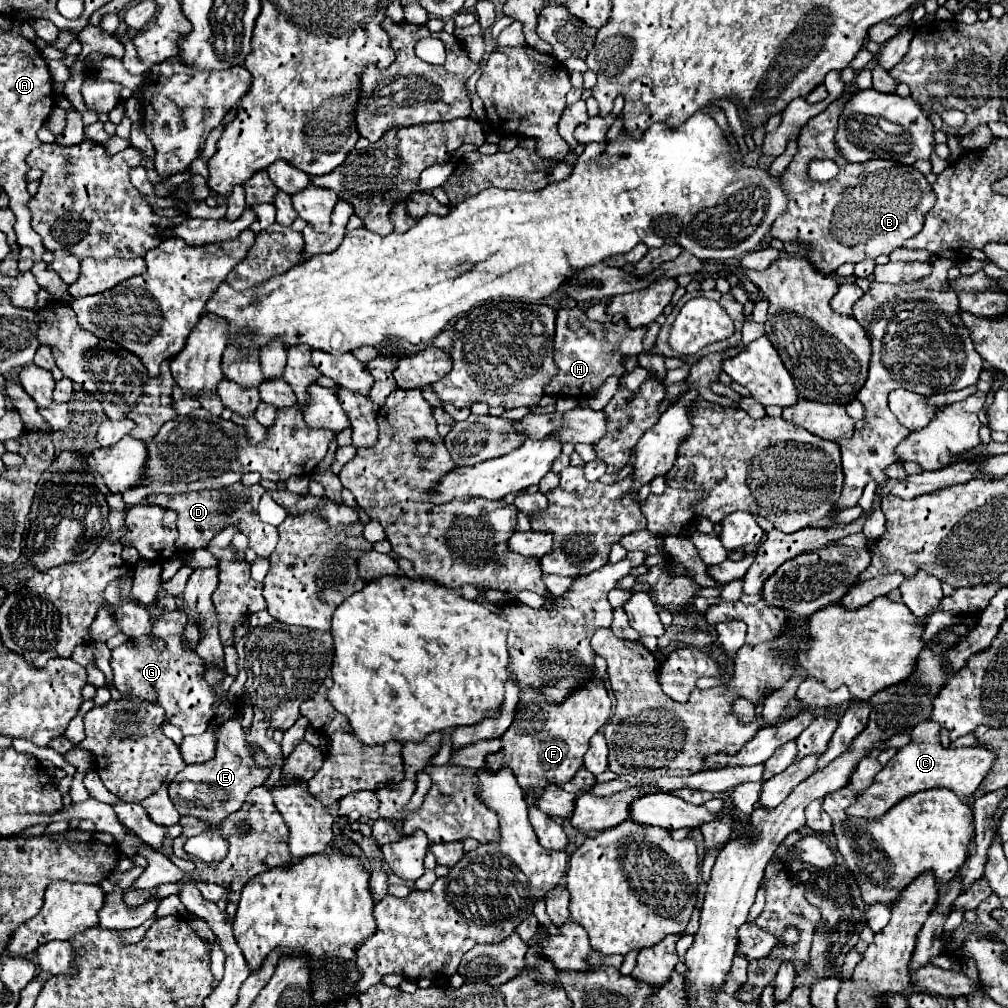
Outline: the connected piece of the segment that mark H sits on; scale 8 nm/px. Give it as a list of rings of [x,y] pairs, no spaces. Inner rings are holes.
[[[562,308],[556,312],[556,338],[554,338],[554,362],[558,374],[546,384],[544,392],[550,396],[572,396],[584,398],[592,396],[608,376],[624,374],[624,362],[630,356],[638,356],[642,348],[644,328],[630,330],[626,320],[616,324],[606,322],[598,324],[586,318],[586,312],[580,308]]]

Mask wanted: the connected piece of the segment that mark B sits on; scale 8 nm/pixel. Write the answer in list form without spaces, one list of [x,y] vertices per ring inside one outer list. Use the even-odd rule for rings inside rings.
[[[846,90],[824,112],[808,120],[808,124],[800,130],[798,152],[794,154],[790,166],[784,172],[784,194],[788,194],[788,210],[780,214],[780,218],[776,218],[770,230],[772,238],[778,238],[784,244],[786,254],[808,258],[812,266],[816,266],[816,270],[828,276],[834,274],[842,264],[848,264],[848,262],[856,264],[860,260],[876,258],[880,254],[890,254],[894,248],[900,248],[908,238],[912,238],[916,232],[922,230],[924,218],[936,202],[932,186],[928,184],[924,174],[920,174],[912,166],[904,166],[892,160],[868,160],[864,164],[850,164],[842,156],[838,156],[834,146],[834,134],[836,134],[838,118],[850,96],[852,96],[852,90]],[[812,158],[832,158],[840,166],[840,174],[836,174],[832,182],[824,182],[824,186],[820,186],[820,182],[808,182],[808,178],[804,178],[804,170],[806,170],[806,164],[812,162]],[[796,240],[810,244],[810,248],[800,248]]]

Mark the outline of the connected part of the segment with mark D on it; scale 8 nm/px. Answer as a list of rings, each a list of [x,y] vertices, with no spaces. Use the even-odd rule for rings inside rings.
[[[238,482],[234,486],[220,490],[200,490],[200,492],[184,492],[184,494],[150,494],[148,504],[164,506],[178,512],[180,534],[176,538],[176,548],[180,552],[194,552],[198,548],[208,548],[208,542],[216,536],[216,530],[220,530],[220,526],[226,526],[228,522],[236,522],[236,526],[240,526],[240,532],[248,536],[248,546],[258,556],[268,558],[277,546],[279,533],[277,527],[264,523],[258,518],[258,502],[266,492],[268,490],[260,484],[244,486],[242,482]]]

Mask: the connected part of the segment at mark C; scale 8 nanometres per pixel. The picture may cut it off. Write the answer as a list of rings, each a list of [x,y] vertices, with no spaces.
[[[932,720],[920,722],[912,730],[912,742],[900,748],[898,754],[876,774],[872,786],[860,792],[856,796],[856,802],[846,808],[848,816],[866,818],[870,822],[878,820],[902,798],[922,792],[922,790],[930,790],[930,788],[948,788],[956,792],[962,798],[962,802],[972,810],[974,801],[968,796],[972,794],[972,790],[980,786],[984,776],[992,768],[996,756],[986,748],[942,748],[938,740],[938,730],[940,726]]]

